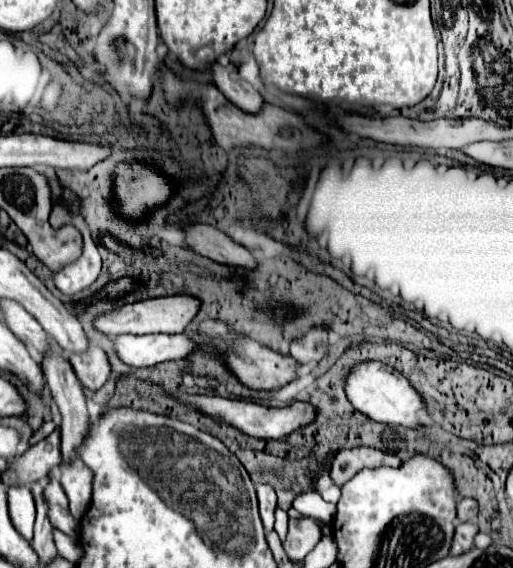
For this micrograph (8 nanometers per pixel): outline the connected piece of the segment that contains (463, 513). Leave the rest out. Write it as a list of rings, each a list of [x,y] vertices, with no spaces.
[[[462,499],[456,509],[458,509],[458,521],[474,521],[478,515],[478,503],[474,499]]]

